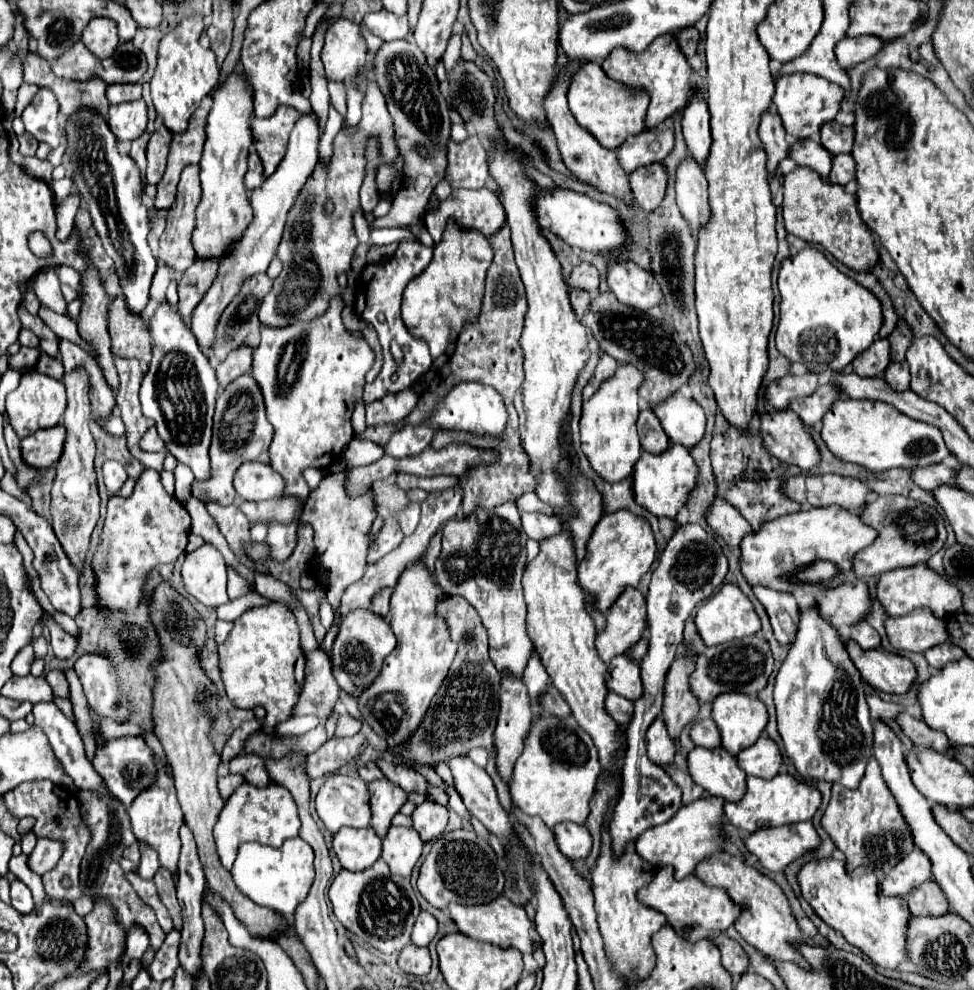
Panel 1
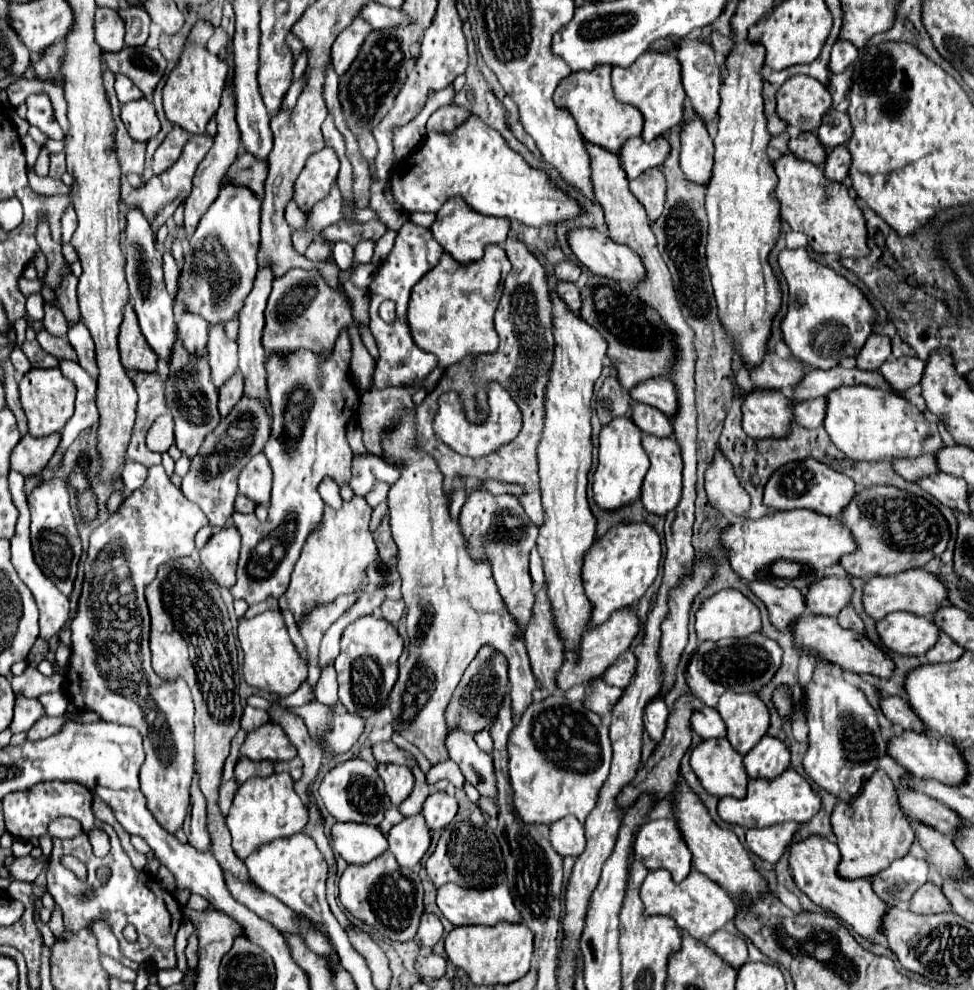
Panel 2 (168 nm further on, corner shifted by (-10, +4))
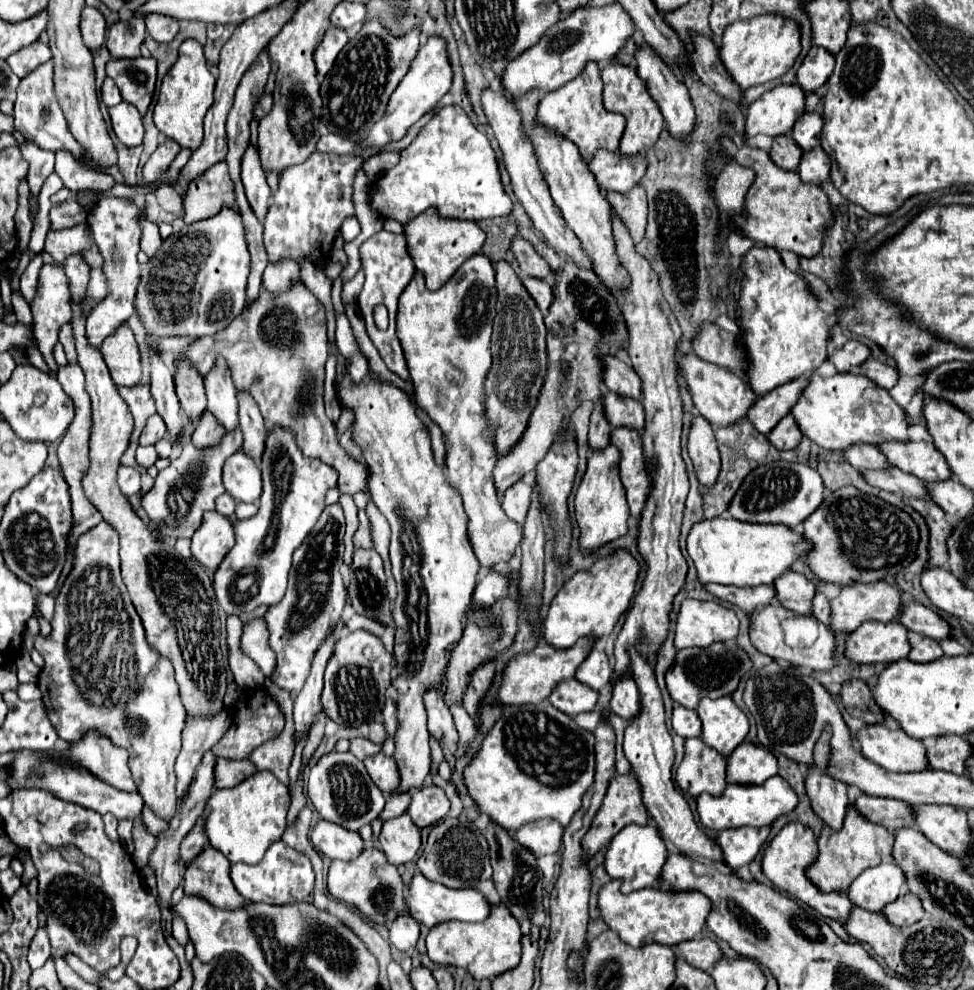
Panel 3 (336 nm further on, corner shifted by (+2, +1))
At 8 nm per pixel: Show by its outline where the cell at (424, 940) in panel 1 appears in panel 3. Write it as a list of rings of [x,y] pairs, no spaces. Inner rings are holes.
[[[409,916],[397,918],[389,928],[389,942],[403,952],[411,952],[419,938],[419,922],[413,922]]]

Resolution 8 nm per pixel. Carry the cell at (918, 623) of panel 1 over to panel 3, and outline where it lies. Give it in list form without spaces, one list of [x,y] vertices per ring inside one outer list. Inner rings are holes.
[[[863,622],[845,640],[845,658],[857,664],[889,664],[907,658],[907,630],[895,622]]]

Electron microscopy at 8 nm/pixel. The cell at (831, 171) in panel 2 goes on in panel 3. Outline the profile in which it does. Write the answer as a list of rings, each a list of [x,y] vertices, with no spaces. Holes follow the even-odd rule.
[[[817,146],[817,148],[809,150],[809,152],[803,152],[797,170],[799,170],[799,176],[801,176],[803,182],[821,184],[821,182],[825,182],[825,178],[829,178],[831,160],[821,150],[821,146]]]

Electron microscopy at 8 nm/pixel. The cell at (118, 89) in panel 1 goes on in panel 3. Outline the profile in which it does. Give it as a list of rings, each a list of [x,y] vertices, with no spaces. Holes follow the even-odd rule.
[[[105,78],[103,88],[101,88],[101,98],[103,98],[105,106],[115,106],[115,104],[119,104],[123,100],[121,94],[119,94],[119,88],[115,86],[115,82],[111,78]]]

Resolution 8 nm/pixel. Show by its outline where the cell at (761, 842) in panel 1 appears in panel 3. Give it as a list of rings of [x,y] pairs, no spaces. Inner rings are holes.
[[[743,826],[741,830],[721,830],[715,836],[715,842],[723,852],[723,860],[731,864],[731,870],[737,870],[743,864],[749,864],[757,856],[767,836],[769,836],[769,826],[761,828]]]

